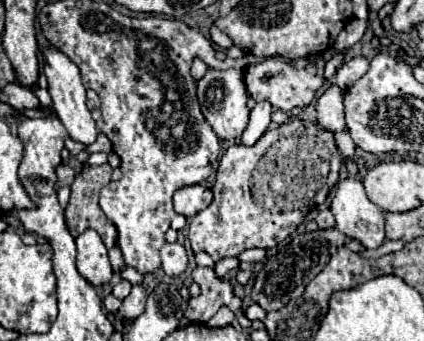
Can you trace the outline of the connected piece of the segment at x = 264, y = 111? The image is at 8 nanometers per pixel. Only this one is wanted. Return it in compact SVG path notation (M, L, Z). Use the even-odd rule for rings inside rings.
M267 101L257 103L257 105L251 109L249 125L247 125L247 129L243 131L243 137L241 137L241 143L243 143L243 145L255 145L255 143L259 141L259 137L269 129L271 113L273 113L273 107L271 107Z

